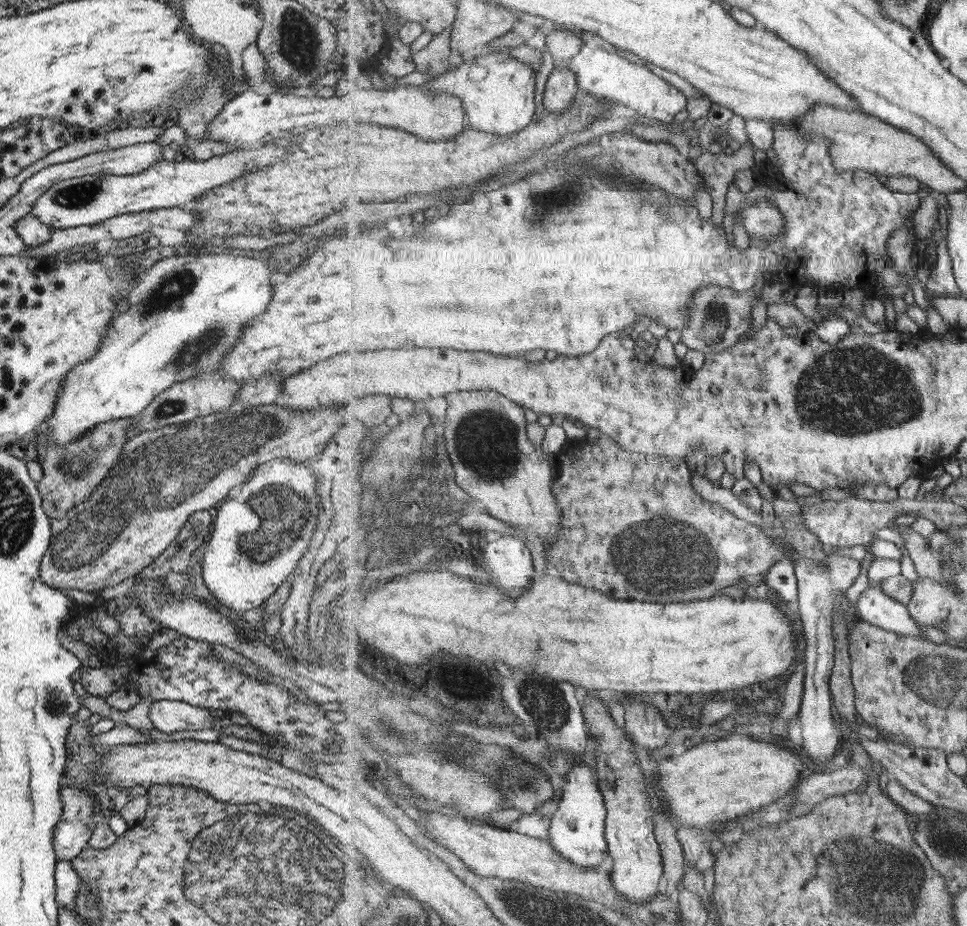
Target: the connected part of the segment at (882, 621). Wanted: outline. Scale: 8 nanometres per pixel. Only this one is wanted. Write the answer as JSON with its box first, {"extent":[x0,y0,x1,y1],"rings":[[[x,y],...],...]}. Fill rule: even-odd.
{"extent":[855,586,925,638],"rings":[[[868,586],[860,594],[855,607],[863,621],[900,635],[925,638],[919,631],[921,624],[910,615],[908,605],[891,598],[882,587]]]}

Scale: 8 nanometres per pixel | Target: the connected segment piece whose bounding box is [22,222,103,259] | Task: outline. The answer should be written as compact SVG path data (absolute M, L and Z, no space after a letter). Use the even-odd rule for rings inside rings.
M101 222L91 226L76 226L75 228L55 229L50 237L39 246L27 247L23 256L33 259L48 258L51 254L57 254L61 250L81 246L81 244L96 243L101 238Z

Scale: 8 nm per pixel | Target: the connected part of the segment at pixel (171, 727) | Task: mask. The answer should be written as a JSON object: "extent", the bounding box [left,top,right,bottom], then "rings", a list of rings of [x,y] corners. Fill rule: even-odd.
{"extent":[149,700,227,732],"rings":[[[153,700],[149,705],[149,718],[157,730],[177,732],[177,730],[220,730],[227,719],[214,721],[211,713],[203,708],[189,706],[176,700]]]}

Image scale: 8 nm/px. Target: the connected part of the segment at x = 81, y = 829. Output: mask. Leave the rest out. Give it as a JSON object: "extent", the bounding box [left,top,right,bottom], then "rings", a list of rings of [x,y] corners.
{"extent":[51,786,98,861],"rings":[[[71,786],[60,789],[63,805],[61,816],[54,826],[51,844],[56,860],[70,861],[81,852],[91,838],[98,821],[97,803],[92,794]]]}

